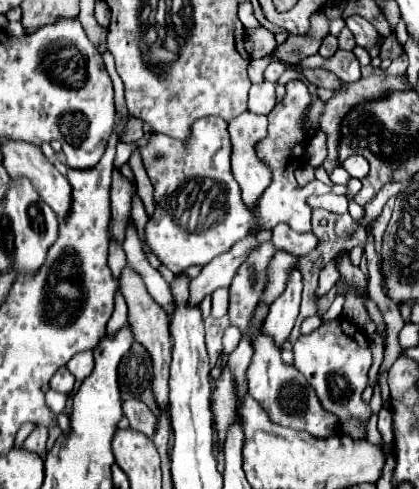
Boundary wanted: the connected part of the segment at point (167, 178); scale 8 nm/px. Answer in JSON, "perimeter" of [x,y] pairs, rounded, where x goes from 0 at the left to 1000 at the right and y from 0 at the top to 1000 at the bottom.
{"perimeter":[[[699,162],[680,174],[680,198],[647,223],[637,280],[609,297],[613,321],[647,350],[647,378],[623,395],[609,423],[589,423],[575,407],[570,374],[551,354],[551,280],[542,256],[523,239],[480,239],[456,260],[446,288],[408,284],[399,276],[365,272],[356,297],[337,301],[341,337],[370,382],[375,431],[351,452],[346,485],[356,509],[399,542],[418,562],[456,542],[494,542],[508,526],[542,513],[570,489],[589,485],[604,468],[652,468],[661,456],[690,456],[709,476],[742,476],[742,423],[733,407],[742,399],[795,395],[826,399],[828,380],[783,380],[761,370],[709,387],[704,350],[733,329],[728,305],[737,272],[728,243],[742,223],[742,190],[718,162]]]}

